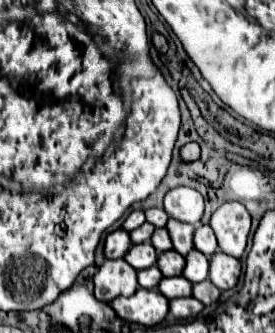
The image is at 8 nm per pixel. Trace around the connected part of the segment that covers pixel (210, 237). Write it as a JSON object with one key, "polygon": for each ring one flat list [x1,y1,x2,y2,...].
{"polygon":[[202,224,194,230,194,248,200,250,206,258,210,258,218,250,218,244,216,244,216,238,210,226]]}

